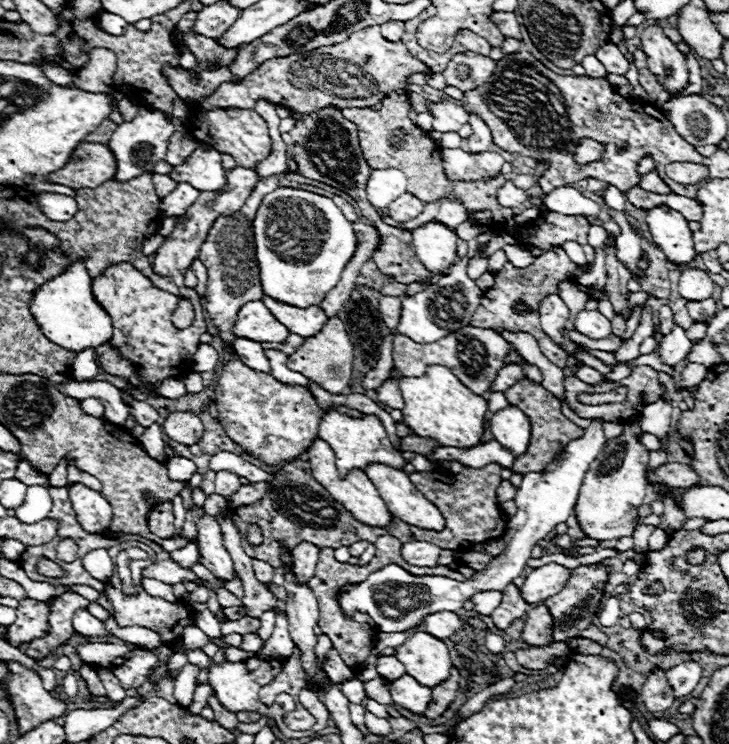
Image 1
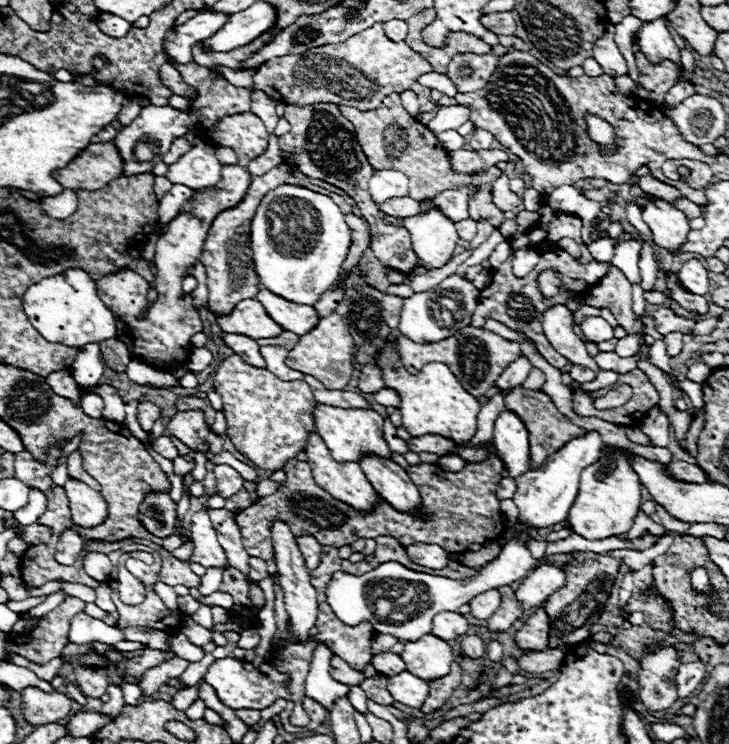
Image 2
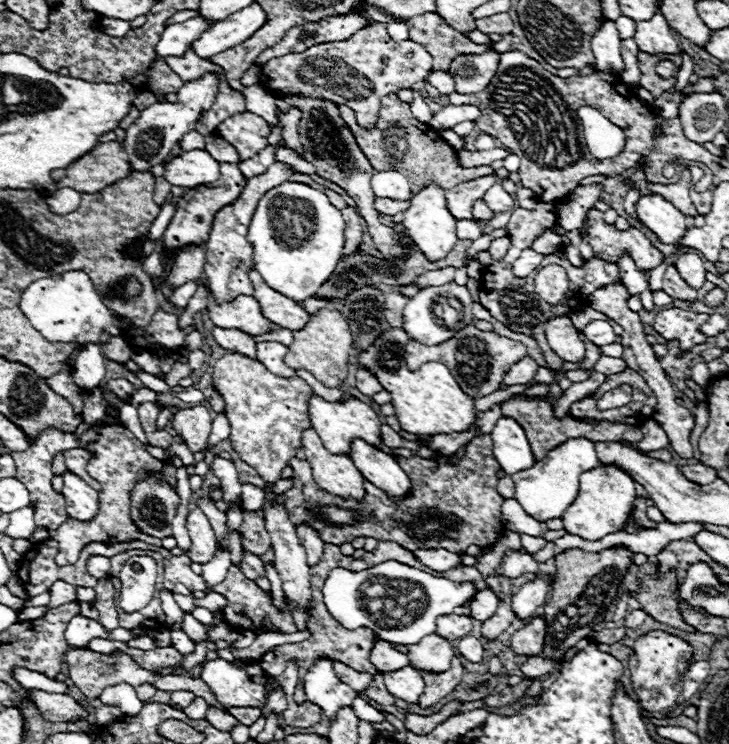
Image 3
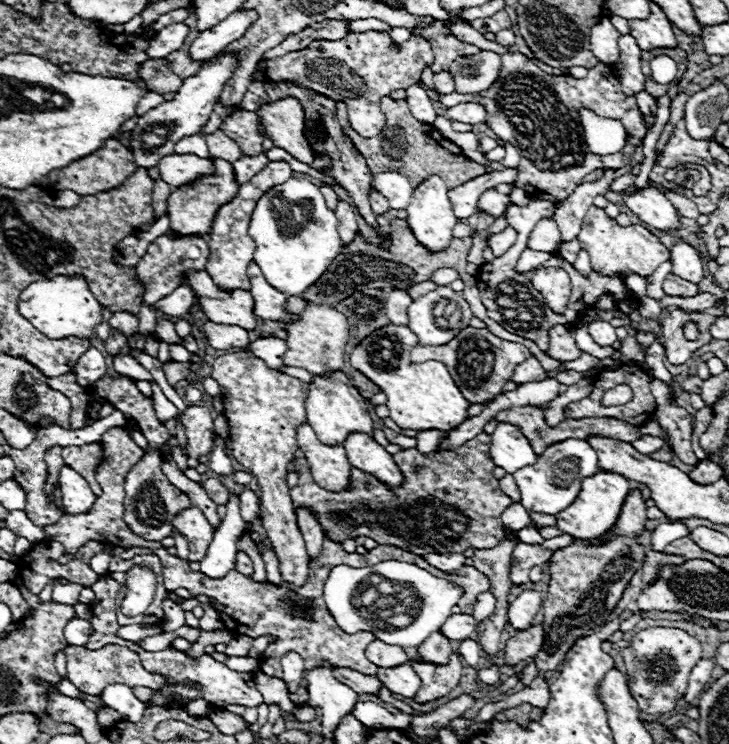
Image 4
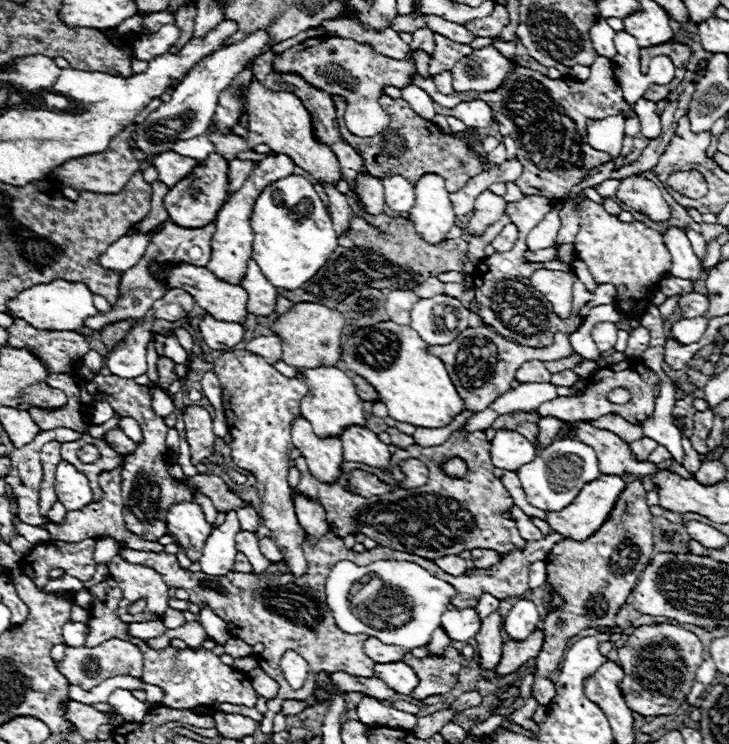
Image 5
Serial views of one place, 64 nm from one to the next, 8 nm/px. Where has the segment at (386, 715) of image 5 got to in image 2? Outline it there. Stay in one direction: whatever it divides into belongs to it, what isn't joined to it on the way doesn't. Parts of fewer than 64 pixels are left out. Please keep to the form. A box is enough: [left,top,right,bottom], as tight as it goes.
[350,688,368,714]

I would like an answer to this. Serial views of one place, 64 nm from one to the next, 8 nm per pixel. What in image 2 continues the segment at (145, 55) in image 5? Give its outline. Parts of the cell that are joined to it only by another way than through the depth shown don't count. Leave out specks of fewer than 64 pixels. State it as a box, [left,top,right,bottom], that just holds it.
[162,10,228,62]

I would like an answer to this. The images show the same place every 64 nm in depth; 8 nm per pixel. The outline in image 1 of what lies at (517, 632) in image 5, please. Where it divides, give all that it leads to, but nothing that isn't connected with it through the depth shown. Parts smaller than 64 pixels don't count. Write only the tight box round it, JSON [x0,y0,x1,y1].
[520,564,570,604]

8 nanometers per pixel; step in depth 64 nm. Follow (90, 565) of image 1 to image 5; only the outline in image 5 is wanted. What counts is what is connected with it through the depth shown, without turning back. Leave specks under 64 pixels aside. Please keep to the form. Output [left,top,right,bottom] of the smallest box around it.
[94,536,122,562]

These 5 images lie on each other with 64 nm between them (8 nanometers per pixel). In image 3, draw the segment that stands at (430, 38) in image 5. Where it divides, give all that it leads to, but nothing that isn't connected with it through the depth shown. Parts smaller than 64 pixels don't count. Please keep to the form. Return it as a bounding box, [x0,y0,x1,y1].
[260,24,432,128]

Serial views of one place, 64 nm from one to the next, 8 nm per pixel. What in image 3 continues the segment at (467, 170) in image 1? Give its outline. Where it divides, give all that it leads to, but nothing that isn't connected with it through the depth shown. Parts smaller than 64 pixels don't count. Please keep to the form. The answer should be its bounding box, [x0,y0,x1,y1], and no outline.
[458,148,506,166]

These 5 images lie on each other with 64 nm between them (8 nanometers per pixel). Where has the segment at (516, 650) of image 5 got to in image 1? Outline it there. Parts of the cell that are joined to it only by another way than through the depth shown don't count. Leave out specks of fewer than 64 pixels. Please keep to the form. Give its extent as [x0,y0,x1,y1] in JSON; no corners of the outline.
[522,606,554,646]

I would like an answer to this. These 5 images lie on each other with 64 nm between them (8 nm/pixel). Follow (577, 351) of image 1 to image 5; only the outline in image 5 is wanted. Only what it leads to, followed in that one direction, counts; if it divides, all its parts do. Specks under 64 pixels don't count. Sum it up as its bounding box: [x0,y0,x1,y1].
[428,326,574,412]

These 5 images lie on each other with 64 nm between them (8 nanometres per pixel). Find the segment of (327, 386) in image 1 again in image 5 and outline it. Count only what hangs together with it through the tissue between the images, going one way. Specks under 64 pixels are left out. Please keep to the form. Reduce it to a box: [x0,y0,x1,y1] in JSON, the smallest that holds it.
[270,302,344,368]

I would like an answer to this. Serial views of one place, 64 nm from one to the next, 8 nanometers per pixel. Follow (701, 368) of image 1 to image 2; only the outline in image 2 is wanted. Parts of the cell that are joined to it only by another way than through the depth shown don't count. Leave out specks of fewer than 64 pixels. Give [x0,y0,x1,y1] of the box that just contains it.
[686,362,712,384]

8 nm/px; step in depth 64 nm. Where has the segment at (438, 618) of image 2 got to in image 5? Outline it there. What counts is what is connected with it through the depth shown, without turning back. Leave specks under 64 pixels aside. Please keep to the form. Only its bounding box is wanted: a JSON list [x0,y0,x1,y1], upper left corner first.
[442,608,482,642]

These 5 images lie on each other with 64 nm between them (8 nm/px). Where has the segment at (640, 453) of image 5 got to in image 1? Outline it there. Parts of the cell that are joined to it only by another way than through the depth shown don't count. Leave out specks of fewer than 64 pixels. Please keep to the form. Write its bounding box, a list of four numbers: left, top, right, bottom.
[640,400,672,440]

